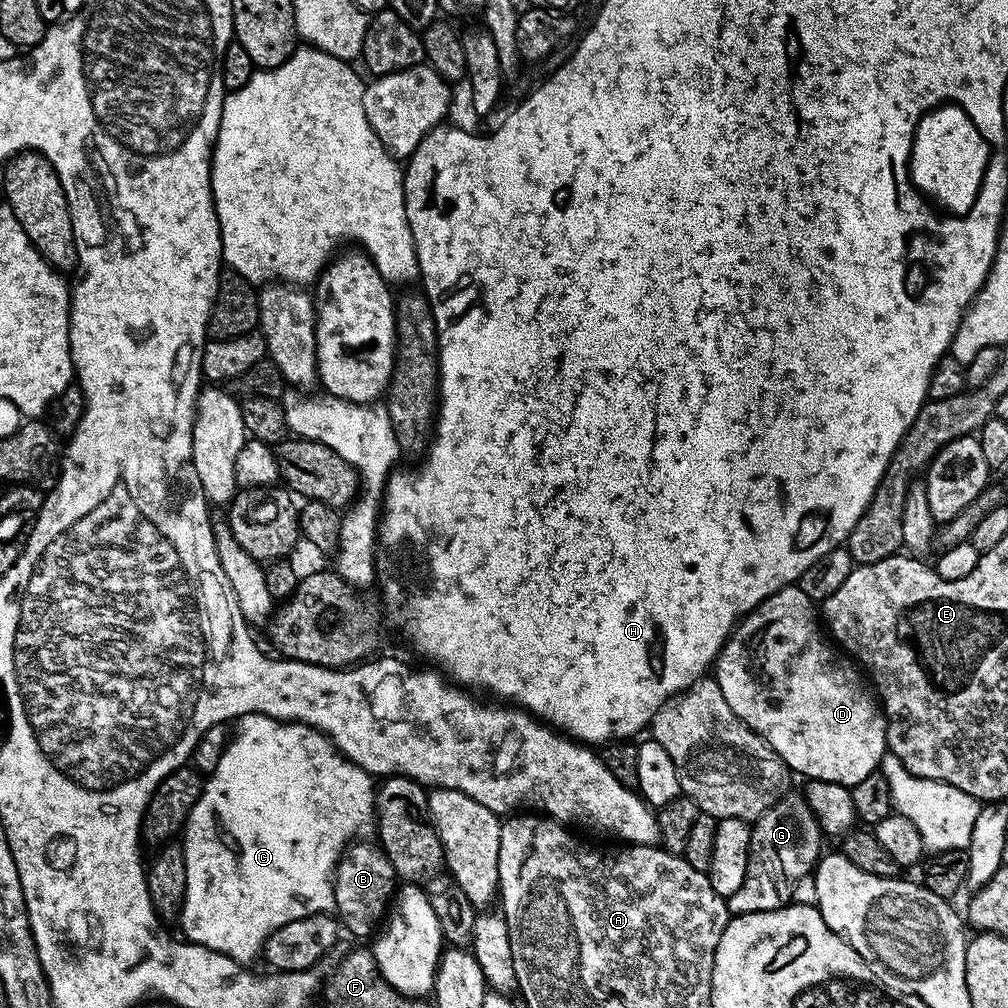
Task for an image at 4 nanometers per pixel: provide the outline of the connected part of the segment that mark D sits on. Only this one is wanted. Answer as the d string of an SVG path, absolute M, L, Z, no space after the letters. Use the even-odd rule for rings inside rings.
M789 586L778 590L773 596L763 600L754 611L748 613L733 628L732 635L724 641L724 649L716 657L714 678L718 682L726 702L730 702L730 710L734 710L734 714L738 714L738 718L742 718L742 722L746 722L750 728L754 729L784 759L785 765L793 773L801 772L808 780L825 780L852 789L855 784L862 782L862 778L870 778L870 774L879 769L880 760L888 747L888 729L882 705L874 695L873 689L866 683L861 669L839 647L834 646L833 641L826 635L821 617L818 615L817 605L810 598L806 598L806 594L802 594L799 586Z

